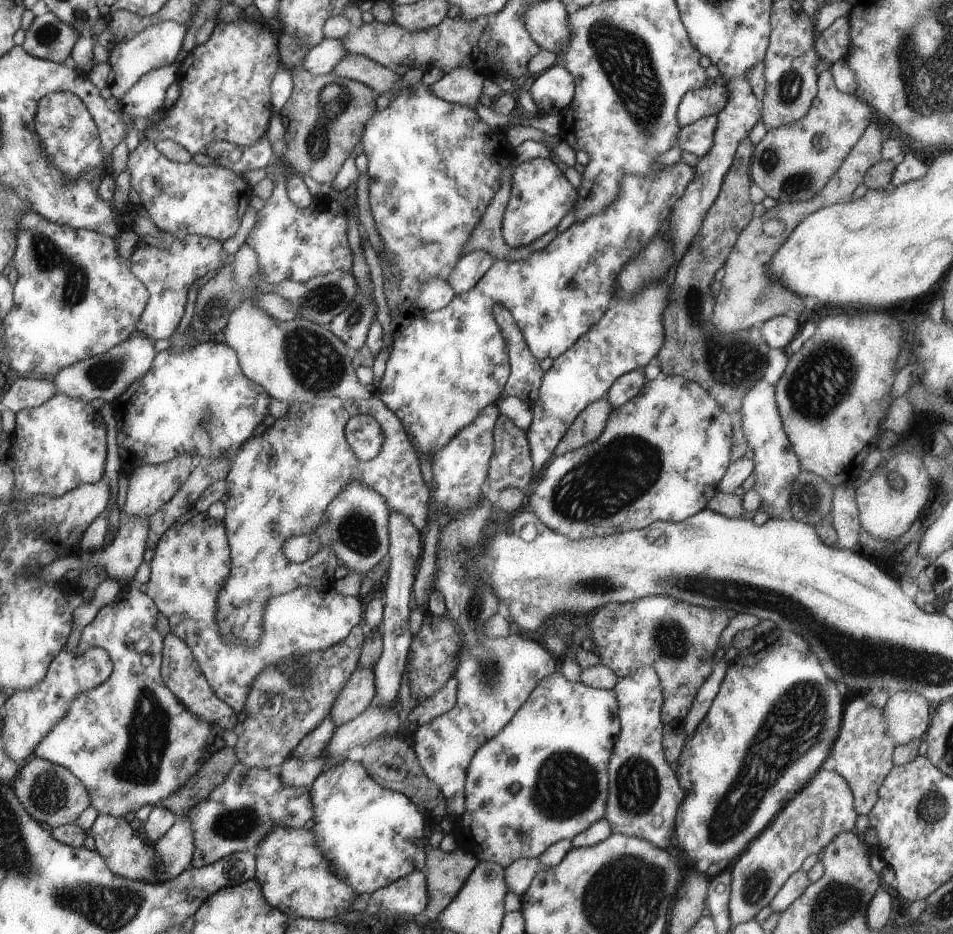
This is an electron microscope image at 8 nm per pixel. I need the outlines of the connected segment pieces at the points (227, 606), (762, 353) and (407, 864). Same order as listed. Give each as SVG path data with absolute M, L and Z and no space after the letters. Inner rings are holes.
M377 389L368 400L320 397L312 399L310 403L291 403L285 418L269 420L265 434L253 436L240 447L225 480L228 482L226 491L228 501L225 502L227 511L223 523L227 527L227 539L231 547L231 574L219 592L216 618L223 636L228 641L242 642L246 645L255 645L261 639L265 608L272 597L302 587L325 591L334 585L335 570L340 562L330 549L317 543L317 553L313 557L301 563L293 563L287 560L283 546L292 537L314 533L322 522L326 507L344 487L360 481L379 492L393 511L404 513L417 529L422 530L428 524L429 489L420 471L417 452L401 420L383 403L383 400L380 400ZM356 415L374 417L386 438L379 454L367 461L360 460L355 455L346 437L347 422Z
M748 138L743 139L739 144L734 164L723 180L718 198L707 212L694 242L674 268L675 279L671 284L670 302L663 312L667 336L657 356L662 373L683 376L697 382L707 389L725 410L732 413L732 420L736 420L736 437L731 446L733 460L746 456L748 452L750 442L743 431L743 420L740 420L742 402L747 392L756 384L757 376L766 372L768 366L766 354L770 347L763 339L760 326L729 335L723 335L716 328L712 312L714 296L710 284L714 280L716 270L727 262L726 256L730 256L740 234L746 230L752 220L752 201L748 196L748 188L750 188L748 170L751 170L750 160L753 157L754 147L755 145Z
M346 759L339 765L322 772L319 778L314 781L310 788L311 801L314 805L314 818L312 820L312 830L315 832L315 839L318 841L319 848L323 850L323 853L333 862L333 867L336 872L342 875L345 879L349 880L349 883L353 884L356 892L360 895L367 892L369 895L374 891L395 883L396 880L402 879L406 875L412 874L414 871L424 871L424 826L426 826L426 820L422 813L414 806L414 803L404 793L393 791L392 789L385 789L383 785L380 785L367 771L365 766L359 761L351 761Z

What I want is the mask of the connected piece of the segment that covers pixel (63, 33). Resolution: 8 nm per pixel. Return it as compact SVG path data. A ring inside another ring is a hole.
M52 11L35 16L31 27L26 31L22 48L27 49L33 57L56 63L67 63L72 48L79 38L78 31L62 22Z

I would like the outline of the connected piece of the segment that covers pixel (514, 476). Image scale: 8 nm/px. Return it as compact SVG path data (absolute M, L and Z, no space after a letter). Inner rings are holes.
M500 413L495 430L495 456L488 471L488 490L512 487L528 495L536 482L527 431Z

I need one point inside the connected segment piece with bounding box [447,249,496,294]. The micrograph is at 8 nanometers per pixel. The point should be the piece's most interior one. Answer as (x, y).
(472, 266)

